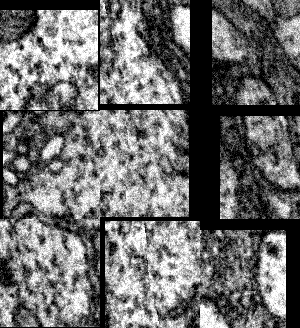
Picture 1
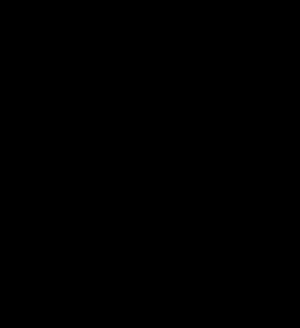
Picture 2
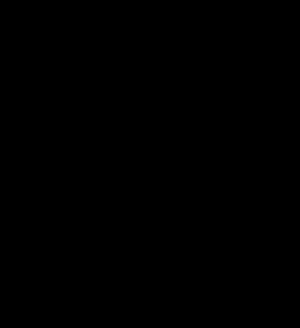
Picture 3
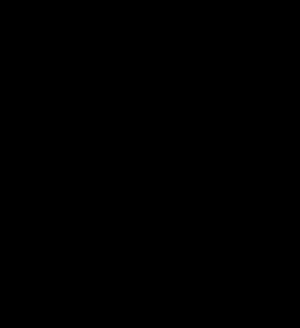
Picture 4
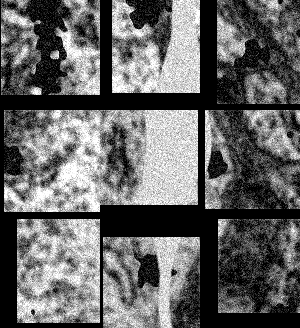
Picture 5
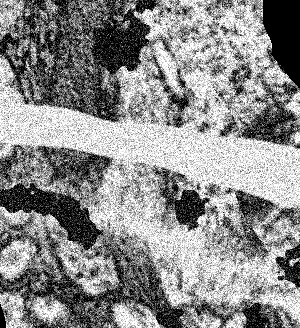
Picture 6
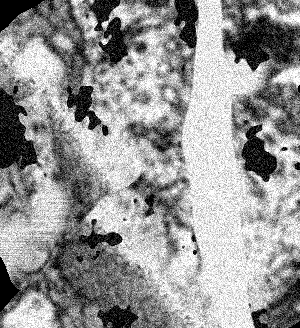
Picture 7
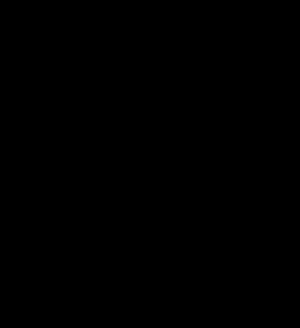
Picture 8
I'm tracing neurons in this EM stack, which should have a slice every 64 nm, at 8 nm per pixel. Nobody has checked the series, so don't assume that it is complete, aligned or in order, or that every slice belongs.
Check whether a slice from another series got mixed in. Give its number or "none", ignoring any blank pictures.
none

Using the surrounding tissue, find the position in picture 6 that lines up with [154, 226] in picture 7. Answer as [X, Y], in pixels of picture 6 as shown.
[157, 103]

